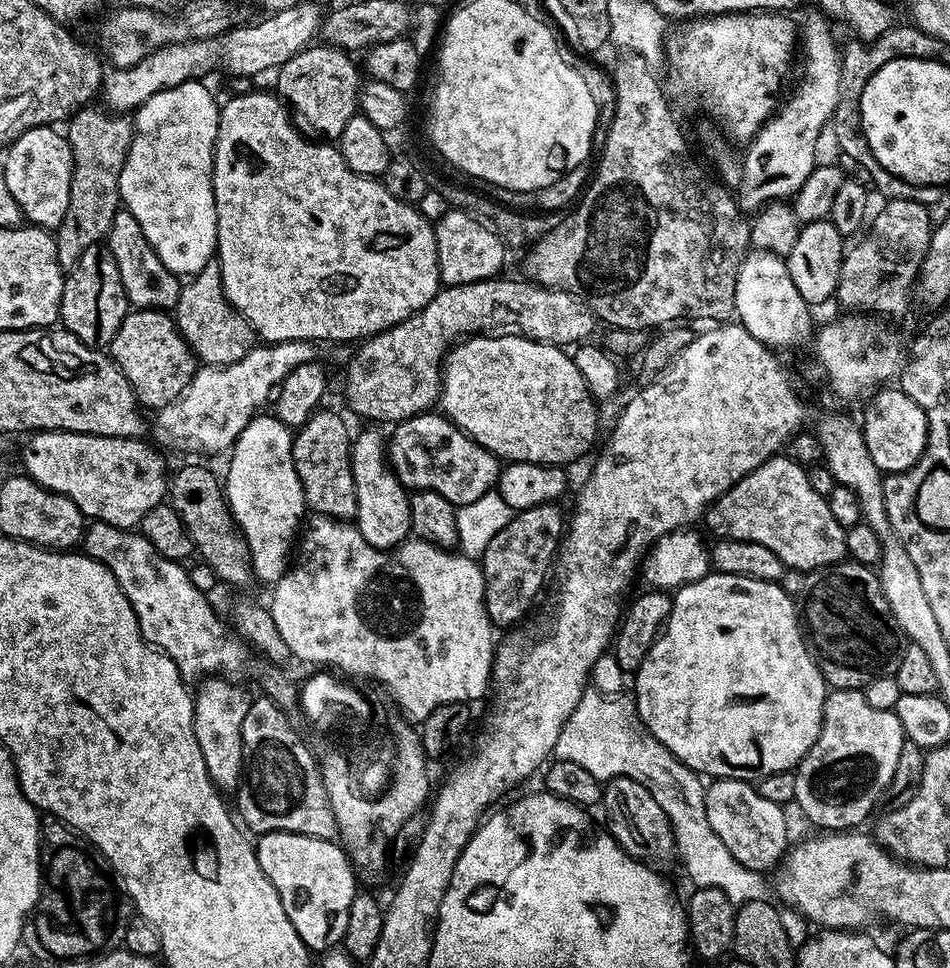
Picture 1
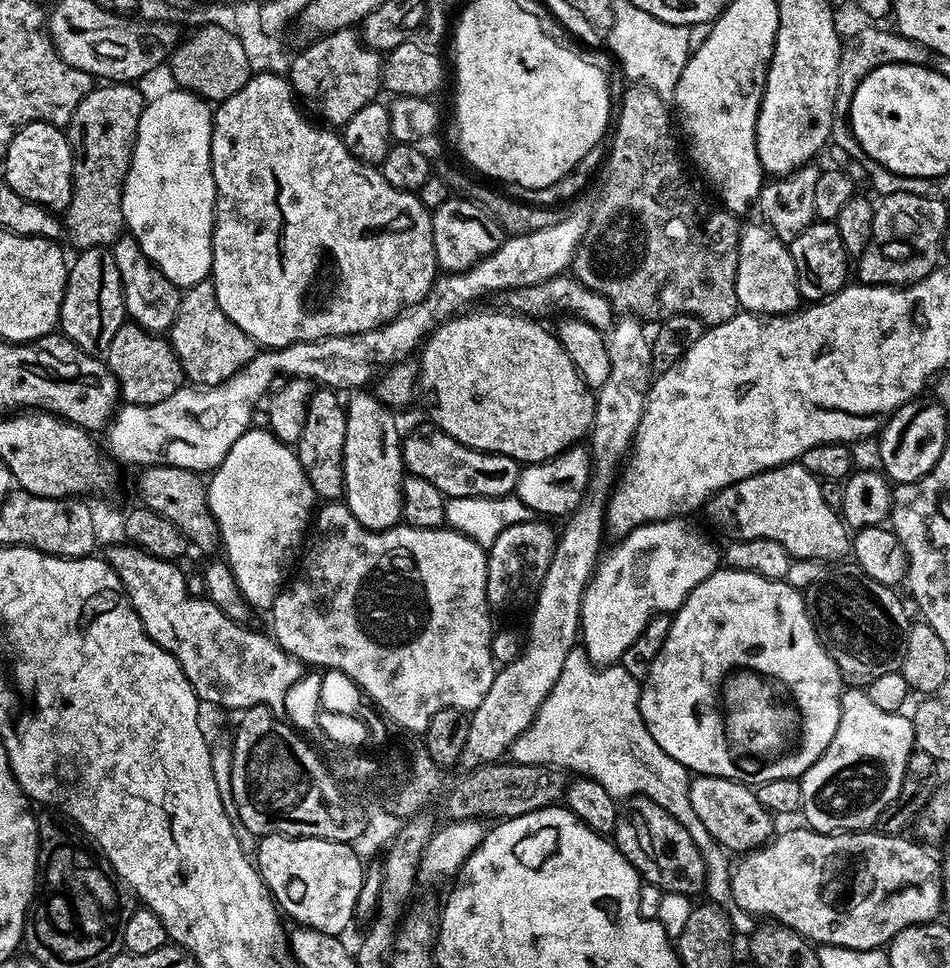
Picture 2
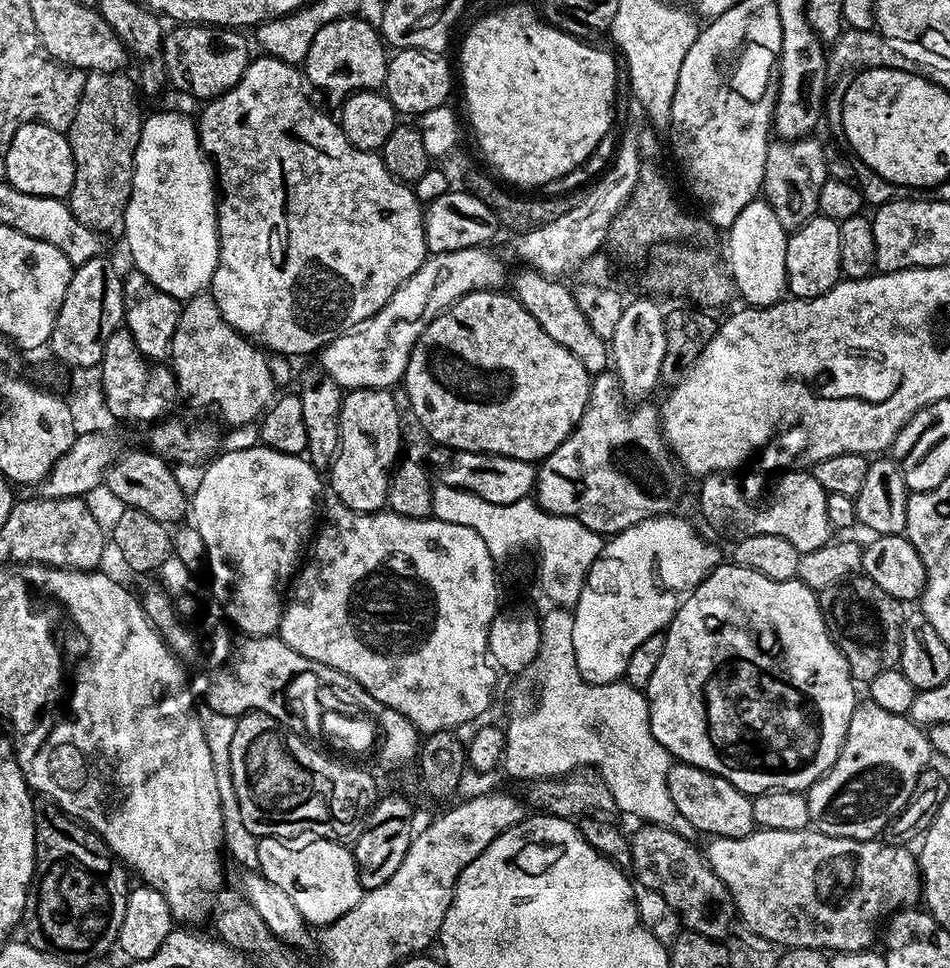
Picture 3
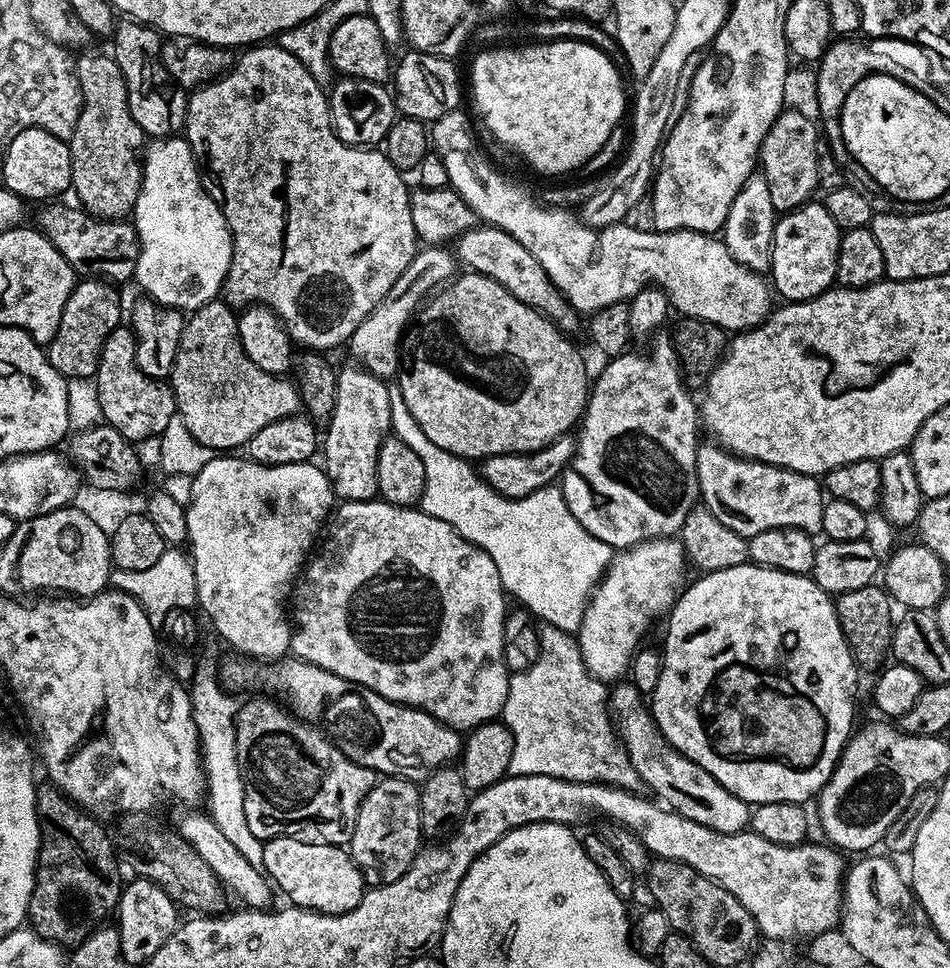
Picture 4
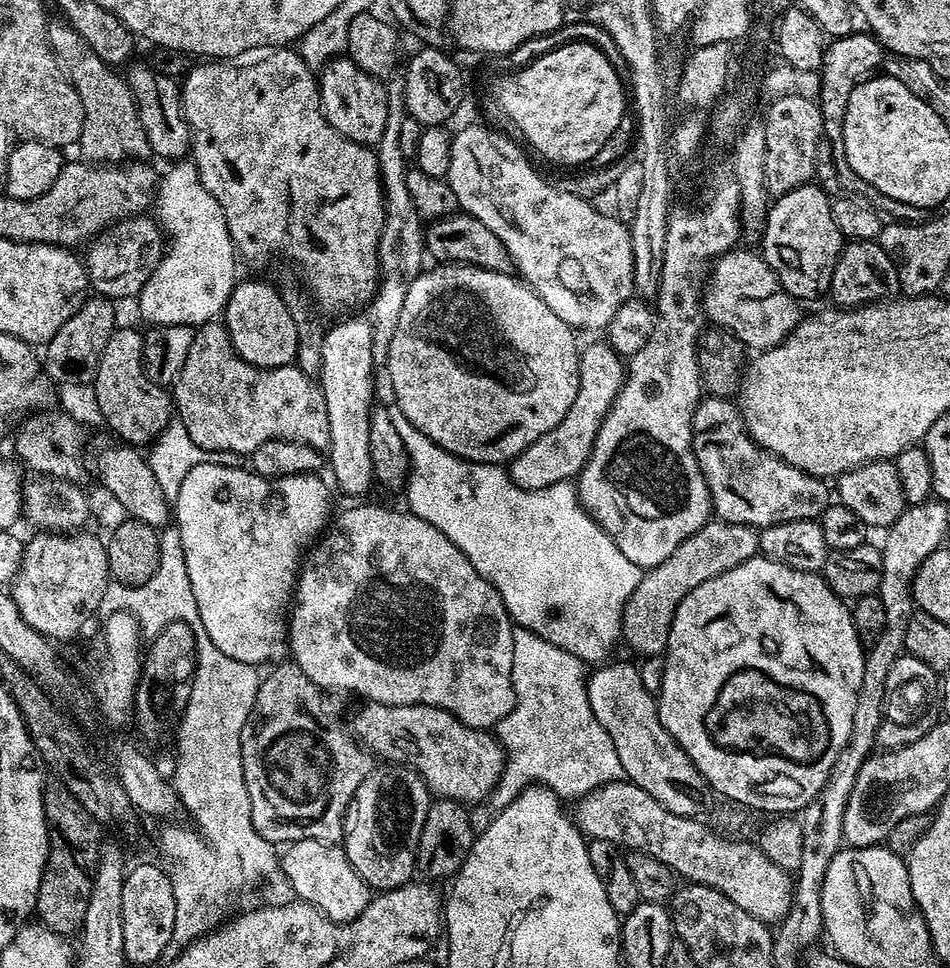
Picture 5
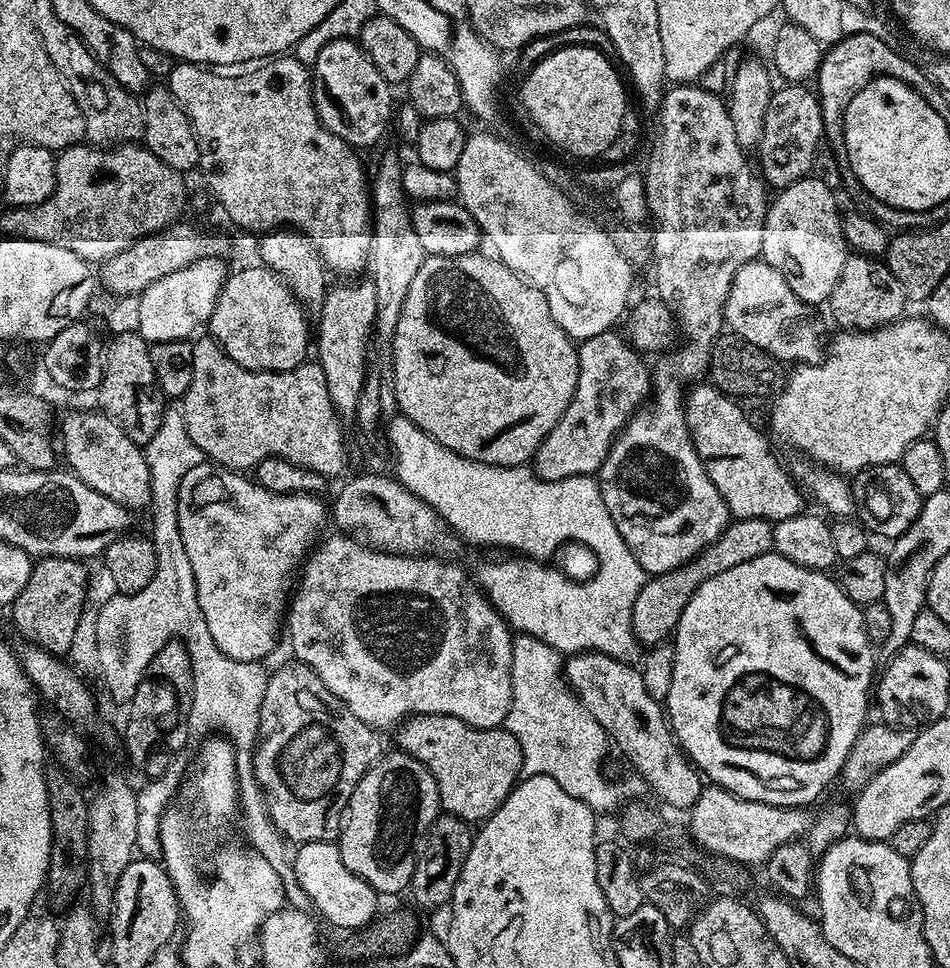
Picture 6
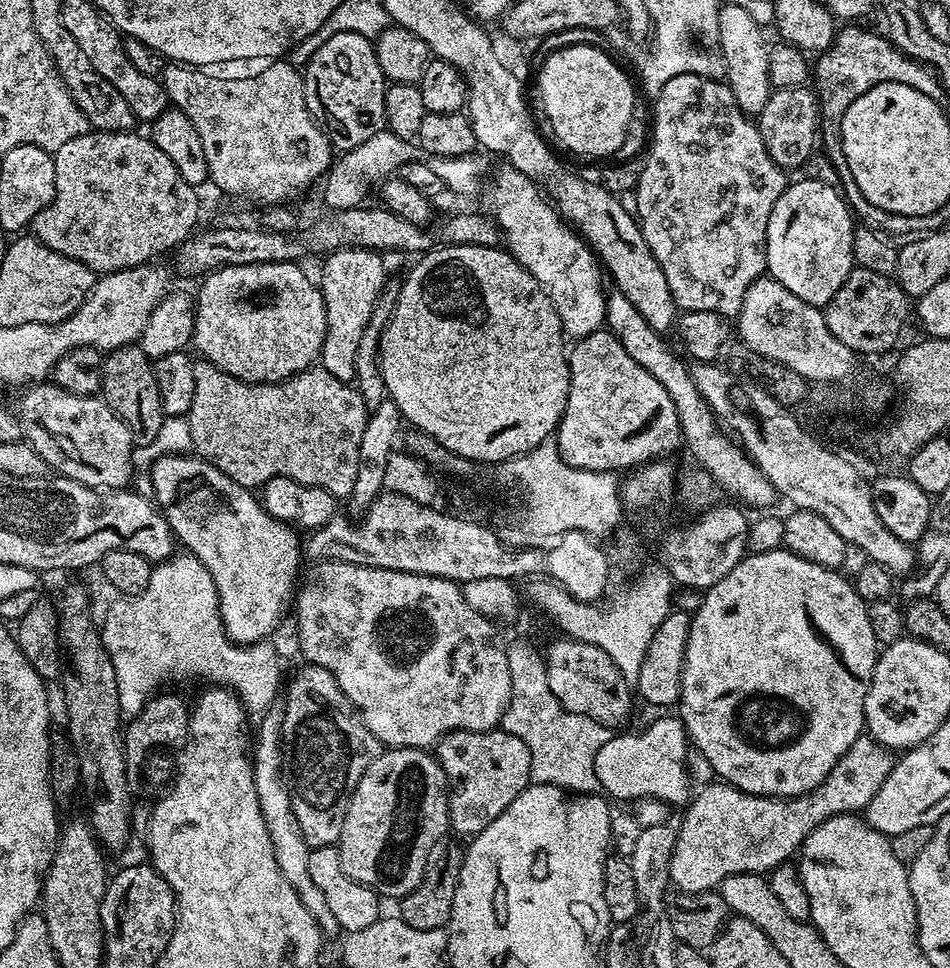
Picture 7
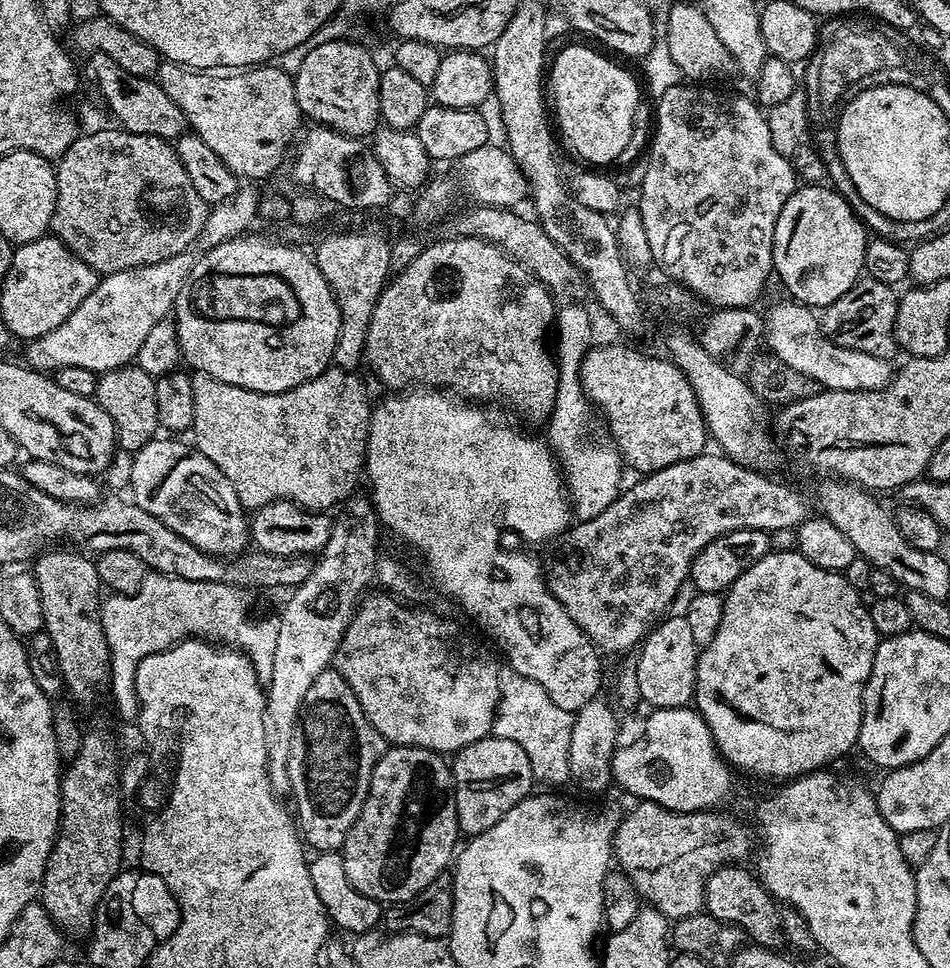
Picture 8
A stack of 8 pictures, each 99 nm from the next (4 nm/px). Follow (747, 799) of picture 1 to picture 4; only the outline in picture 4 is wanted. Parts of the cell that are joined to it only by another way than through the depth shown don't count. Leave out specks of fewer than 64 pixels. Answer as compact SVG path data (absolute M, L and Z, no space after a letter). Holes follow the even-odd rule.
M620 682L611 689L610 708L614 713L614 727L619 735L621 744L627 752L634 770L640 775L641 781L652 790L651 795L657 801L663 802L671 811L679 816L690 818L690 822L698 822L710 830L718 830L722 834L734 834L743 832L750 824L750 806L742 798L730 794L722 782L718 782L702 766L698 766L690 758L686 758L680 751L670 743L660 732L656 725L656 719L652 717L651 711L645 707L645 697L641 696L638 689L631 682Z

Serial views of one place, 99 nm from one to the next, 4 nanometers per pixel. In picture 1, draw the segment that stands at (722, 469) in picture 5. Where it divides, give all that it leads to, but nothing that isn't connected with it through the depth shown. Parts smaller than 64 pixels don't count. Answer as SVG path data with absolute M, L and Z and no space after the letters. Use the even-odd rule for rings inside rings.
M787 454L771 456L766 462L762 462L762 466L746 474L746 478L742 478L729 492L723 492L720 499L708 507L707 520L713 537L758 542L758 546L766 546L766 550L778 554L785 569L796 568L805 574L814 571L815 568L825 568L827 564L841 563L849 555L846 530L838 526L838 522L834 522L834 514L830 514L827 499L810 487L805 465L797 464Z

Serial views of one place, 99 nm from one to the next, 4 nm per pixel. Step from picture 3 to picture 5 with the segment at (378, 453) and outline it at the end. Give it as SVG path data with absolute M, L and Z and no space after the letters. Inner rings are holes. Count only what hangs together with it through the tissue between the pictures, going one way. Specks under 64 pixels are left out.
M348 314L337 320L340 321L324 333L318 377L326 398L326 418L330 418L326 460L330 468L332 464L332 476L337 486L348 496L360 496L374 488L370 466L370 414L376 391L374 373L378 367L371 357L372 326L369 317Z

